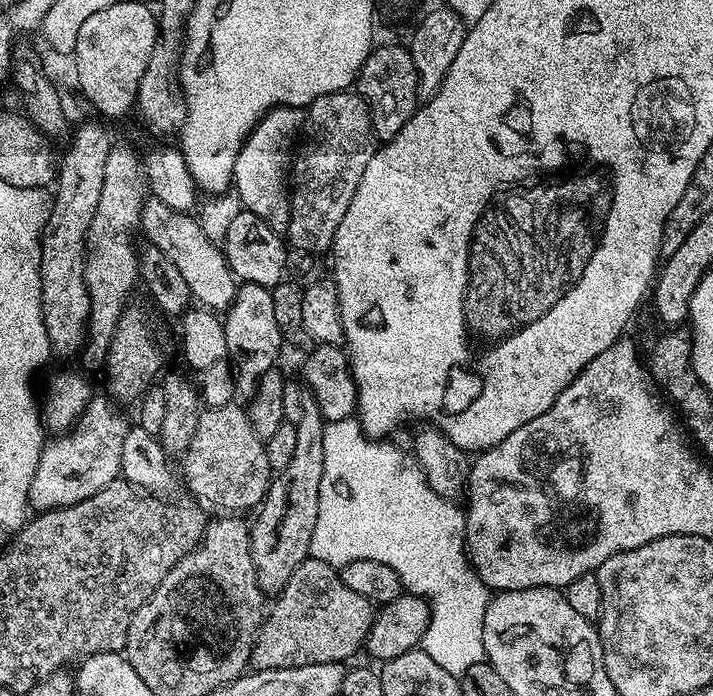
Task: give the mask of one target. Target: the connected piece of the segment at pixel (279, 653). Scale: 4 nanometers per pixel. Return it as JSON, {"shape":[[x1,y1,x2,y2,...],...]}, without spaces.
{"shape":[[311,558,303,560,294,574,290,574,290,582,286,582,273,604,276,605,273,608,271,605,265,615,260,632,256,635,256,645,252,647,250,664,253,669,348,662,356,651,364,648,364,639,370,634,374,617,372,601,362,598,362,594,354,594,354,590,342,582,339,571,333,565]]}

